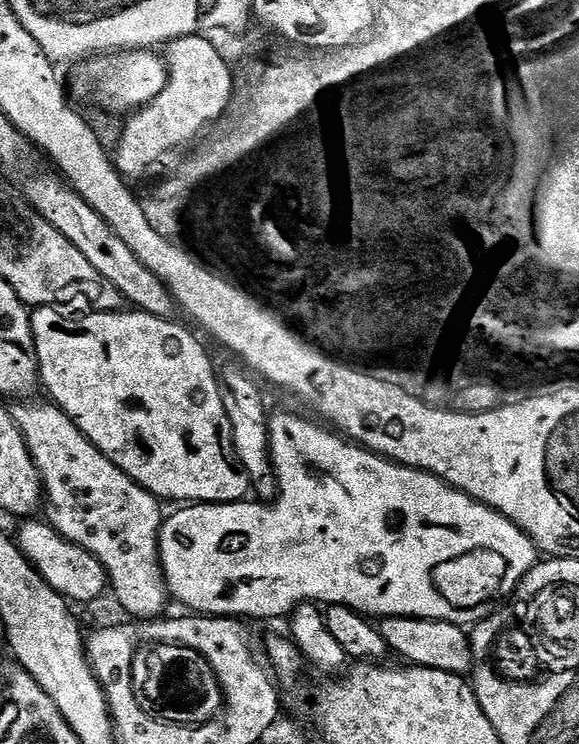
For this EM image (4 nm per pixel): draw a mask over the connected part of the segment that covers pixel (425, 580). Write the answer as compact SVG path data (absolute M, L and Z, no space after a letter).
M280 412L276 417L273 415L268 421L268 440L279 488L274 500L255 502L256 504L188 504L177 507L180 509L169 520L167 517L161 523L160 565L164 568L168 590L175 603L177 600L178 603L185 604L188 607L185 609L192 614L243 618L245 621L276 620L279 616L288 618L300 604L307 602L317 606L346 606L365 618L413 616L419 620L445 620L451 624L475 626L497 611L515 592L525 574L538 563L538 549L534 541L513 520L506 518L489 504L483 504L481 500L475 500L473 496L450 487L429 472L406 468L341 438L333 431L327 431L286 412Z

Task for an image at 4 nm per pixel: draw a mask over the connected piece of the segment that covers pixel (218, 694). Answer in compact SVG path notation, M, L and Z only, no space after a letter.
M150 644L136 649L136 657L132 663L132 689L138 706L147 716L162 720L165 724L204 724L215 720L224 707L224 692L216 681L214 670L200 652L182 646L169 644Z

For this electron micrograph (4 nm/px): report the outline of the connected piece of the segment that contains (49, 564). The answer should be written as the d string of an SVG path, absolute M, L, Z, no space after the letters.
M32 518L21 524L24 525L20 528L18 543L24 551L24 556L40 571L42 578L49 586L58 590L60 596L69 602L77 600L80 604L88 604L106 592L104 567L100 565L98 558L94 558L86 550L64 539L47 522L39 524L36 518Z

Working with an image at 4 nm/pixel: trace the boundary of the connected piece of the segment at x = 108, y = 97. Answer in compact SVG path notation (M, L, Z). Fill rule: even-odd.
M125 50L115 54L100 54L95 58L89 58L79 65L76 77L70 82L70 92L80 100L93 100L100 108L109 108L112 112L131 113L133 110L150 105L152 100L158 98L168 80L168 67L165 61L155 56L152 50Z

